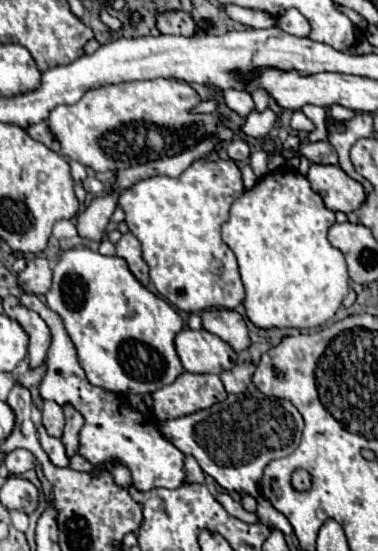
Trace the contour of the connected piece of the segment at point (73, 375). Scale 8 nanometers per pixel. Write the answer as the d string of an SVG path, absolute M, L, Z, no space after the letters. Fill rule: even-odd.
M22 294L20 302L26 308L40 314L40 318L48 324L52 332L52 344L46 356L46 374L38 390L44 400L52 400L58 406L72 404L72 408L76 408L84 416L84 426L80 432L80 454L92 466L104 466L104 468L126 466L130 470L132 484L138 490L182 486L184 484L184 468L182 468L184 454L160 434L156 420L150 416L144 416L134 406L130 406L122 394L96 388L88 382L82 366L78 364L76 348L72 340L68 338L60 316L52 312L38 296Z

